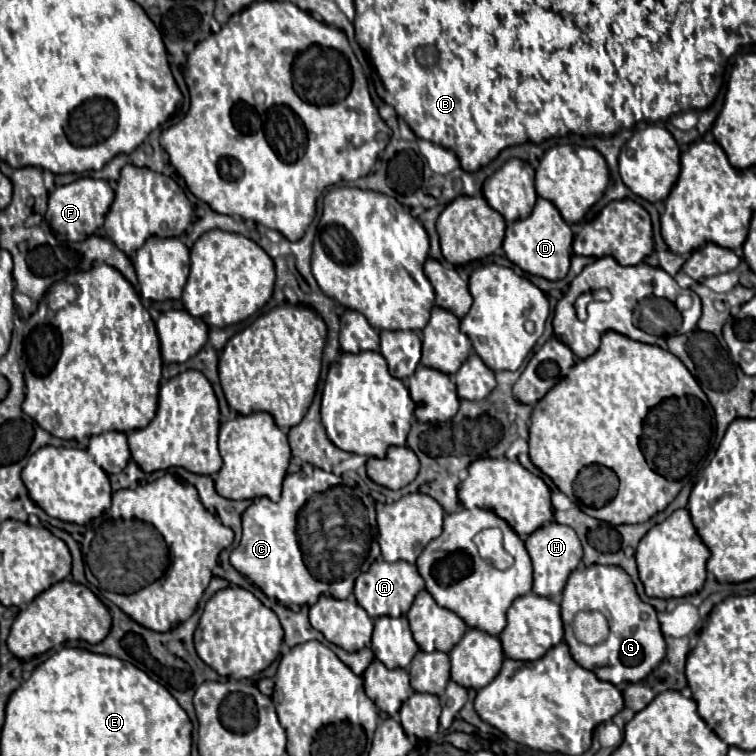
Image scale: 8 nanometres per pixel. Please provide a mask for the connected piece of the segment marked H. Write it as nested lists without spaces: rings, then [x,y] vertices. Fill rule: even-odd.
[[[549,522],[547,526],[535,530],[525,540],[525,548],[527,548],[527,552],[531,556],[531,562],[533,562],[533,592],[537,596],[557,600],[561,596],[565,584],[567,584],[569,574],[579,566],[581,556],[583,556],[583,548],[581,548],[581,542],[579,542],[577,534],[569,526]]]

